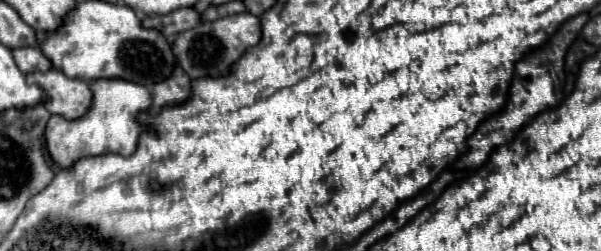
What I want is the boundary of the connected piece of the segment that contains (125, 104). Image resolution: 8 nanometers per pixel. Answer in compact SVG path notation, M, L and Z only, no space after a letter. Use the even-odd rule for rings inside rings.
M96 79L90 83L94 101L90 111L76 121L68 121L60 115L52 115L46 125L46 149L54 163L62 169L72 169L74 163L82 157L96 157L106 153L118 155L132 155L138 147L138 137L148 129L146 125L140 127L138 113L150 109L150 91L144 85L122 81L122 79Z

